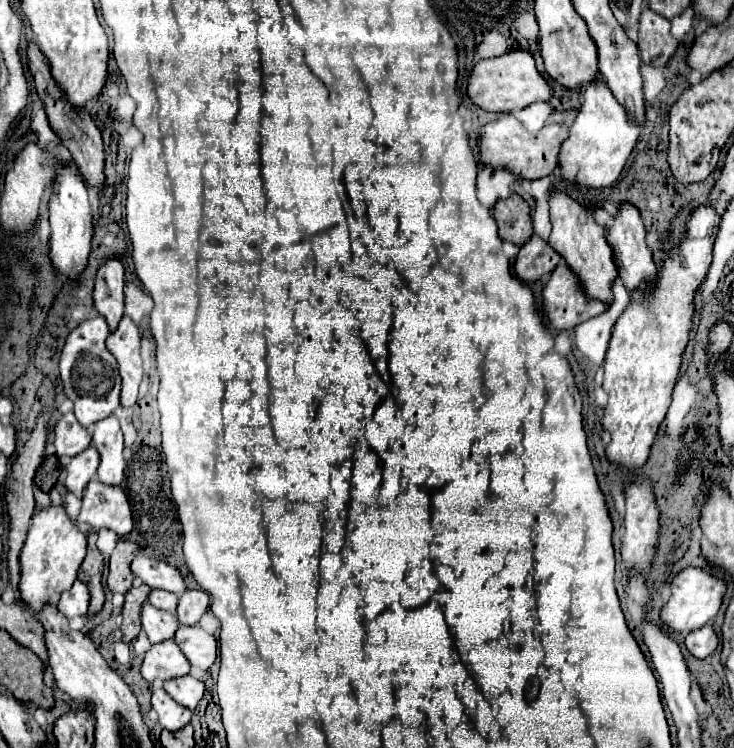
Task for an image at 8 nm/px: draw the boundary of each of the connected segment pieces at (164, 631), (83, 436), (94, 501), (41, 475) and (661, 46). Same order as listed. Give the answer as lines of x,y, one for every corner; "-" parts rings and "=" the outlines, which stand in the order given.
148,602
142,608
142,628
148,634
152,644
172,640
178,630
178,620
172,614
166,614
=
70,412
66,414
54,428
54,448
56,456
76,456
90,446
92,438
86,428
82,428
76,416
=
90,480
82,496
78,522
110,528
118,536
126,536
132,530
132,510
124,490
120,486
106,486
98,480
=
46,456
42,466
38,468
36,472
36,486
42,490
42,492
48,492
54,488
54,482
56,482
56,474
60,472
60,466
58,466
58,458
56,456
=
646,6
640,16
638,46
646,64
664,66
678,46
678,40
670,34
670,20
654,14

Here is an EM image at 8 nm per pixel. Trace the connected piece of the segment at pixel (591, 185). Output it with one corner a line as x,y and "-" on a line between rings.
602,78
584,86
582,108
570,128
568,140
562,144
560,166
554,170
566,182
576,184
578,190
610,188
624,170
624,164
642,132
642,126
632,124
624,106
614,98

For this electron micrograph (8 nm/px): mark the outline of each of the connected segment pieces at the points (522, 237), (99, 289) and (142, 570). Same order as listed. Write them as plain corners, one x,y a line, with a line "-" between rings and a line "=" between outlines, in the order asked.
512,194
506,200
498,200
494,206
494,220
498,224
498,232
502,240
514,242
522,246
532,236
532,220
530,208
526,200
518,194
=
112,258
100,266
92,298
96,312
106,320
110,332
114,332
124,314
124,266
120,260
=
136,556
132,562
132,572
150,588
168,590
174,594
182,594
186,590
180,570
166,564
166,562
156,562
152,558

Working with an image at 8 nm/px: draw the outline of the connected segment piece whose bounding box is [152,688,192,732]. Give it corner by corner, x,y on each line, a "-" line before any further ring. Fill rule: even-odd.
158,688
154,690
152,694
152,708
156,710
158,714
158,722
170,730
170,732
176,732
176,730
182,730
190,718
192,718
192,710
180,706
178,702
174,702
164,688

